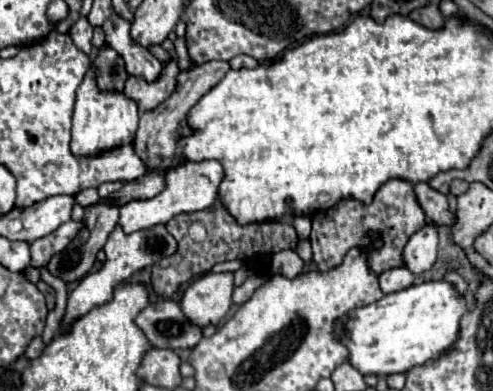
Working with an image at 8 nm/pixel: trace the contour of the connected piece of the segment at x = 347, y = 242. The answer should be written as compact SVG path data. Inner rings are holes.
M399 178L385 182L377 190L369 206L357 200L343 200L335 208L313 212L311 222L313 222L313 230L311 230L309 240L313 246L313 260L319 272L327 272L329 268L335 268L337 264L341 264L341 260L351 248L361 248L361 250L367 250L367 264L375 276L379 276L381 272L389 268L403 266L401 252L407 240L427 224L425 214L415 198L413 184L407 180L399 180ZM373 234L381 238L383 242L381 248L373 246Z

